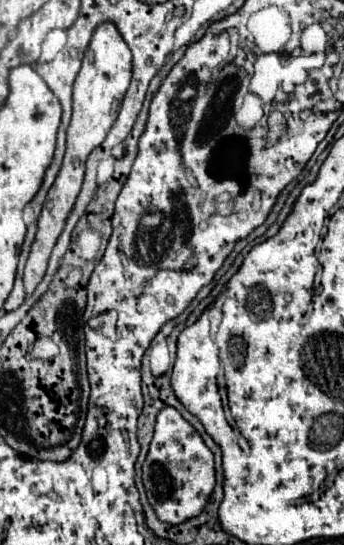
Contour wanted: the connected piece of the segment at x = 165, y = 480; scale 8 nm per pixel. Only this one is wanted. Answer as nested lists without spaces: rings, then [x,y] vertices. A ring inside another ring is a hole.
[[[164,407],[156,417],[150,451],[142,465],[142,483],[160,521],[172,525],[196,517],[200,507],[208,503],[208,495],[212,495],[212,487],[216,485],[214,455],[174,407]]]

